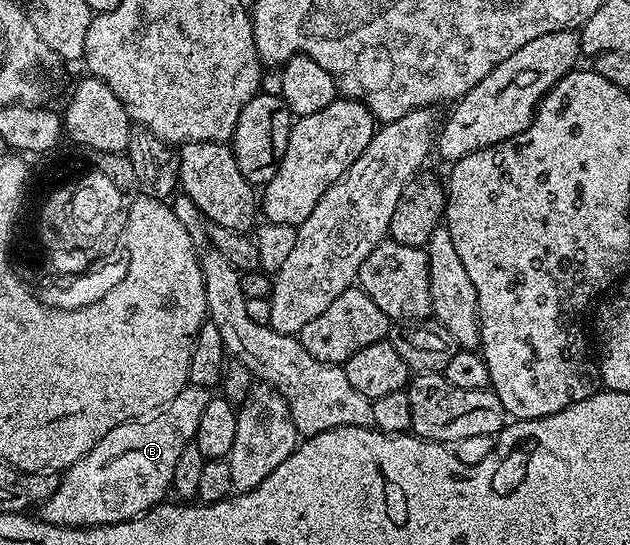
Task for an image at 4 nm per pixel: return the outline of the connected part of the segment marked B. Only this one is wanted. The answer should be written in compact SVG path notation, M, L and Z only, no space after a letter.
M187 384L176 399L157 413L112 427L100 443L91 447L88 455L61 474L58 489L40 506L41 520L65 529L87 529L124 523L163 504L167 500L166 493L171 492L176 459L180 459L180 451L193 442L200 414L208 407L211 396L209 388Z

